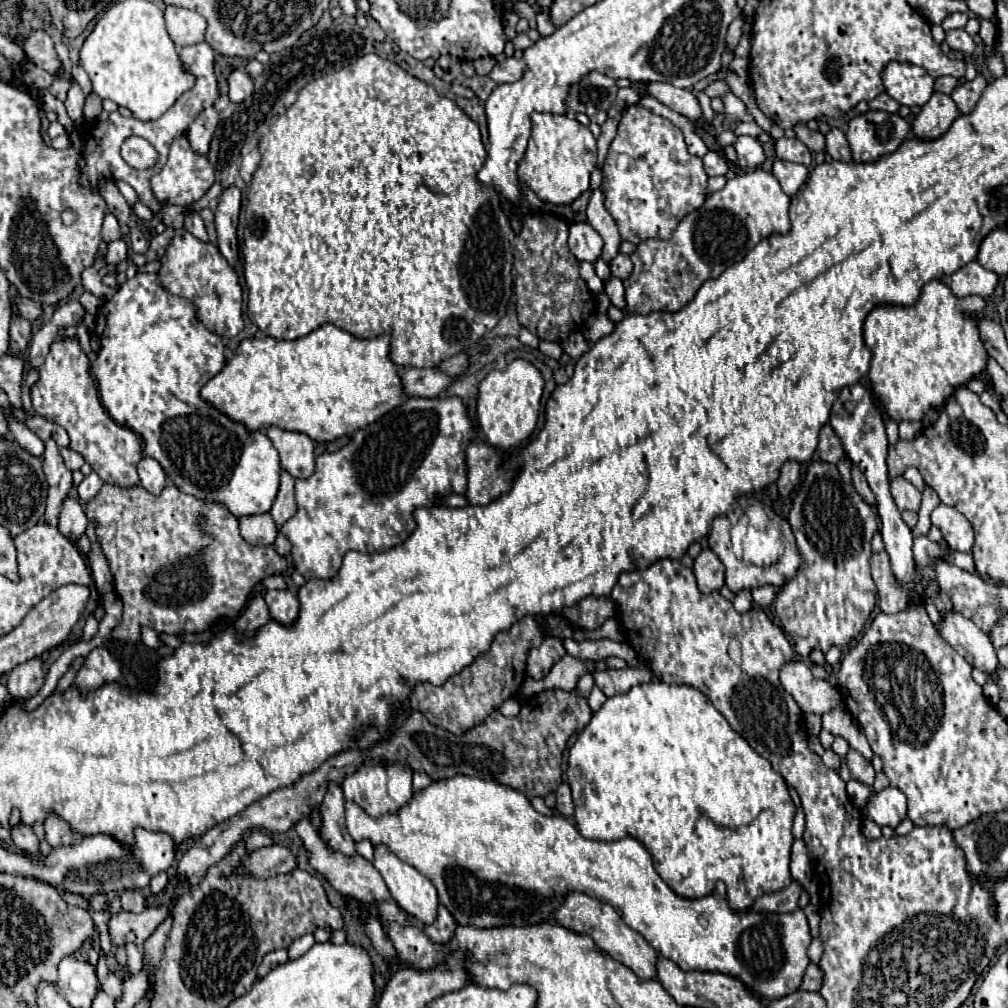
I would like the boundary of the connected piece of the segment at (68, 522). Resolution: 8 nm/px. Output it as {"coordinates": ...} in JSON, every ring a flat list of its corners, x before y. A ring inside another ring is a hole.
{"coordinates":[[66,498,62,508,60,508,60,516,58,516,58,530,70,538,72,542,76,542,84,530,88,526,88,518,86,512,82,508,82,504,76,498]]}

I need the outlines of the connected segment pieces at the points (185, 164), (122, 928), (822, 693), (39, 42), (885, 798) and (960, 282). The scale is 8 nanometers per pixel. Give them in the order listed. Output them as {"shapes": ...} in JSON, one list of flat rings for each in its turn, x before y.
{"shapes":[[[178,136,168,154,166,166,152,176,150,188,154,192,154,198,162,204,176,204,176,206,186,206,190,208,194,202,198,202,214,184,214,166,210,164,210,158,204,154,198,154,190,148,190,142,186,136]],[[168,906,146,908,140,914,118,912,108,922,112,944,122,946,126,942,134,942,138,948,142,948,144,942,154,934,154,928,158,928,158,924,162,924,162,920,166,920,168,912,170,912]],[[800,660,786,662,782,666,780,682,784,690,796,700,802,712,824,714,842,704,836,688,830,686,826,680,816,680,810,668]],[[44,30,32,32,28,36,28,40,24,42,24,52,28,56,28,60,32,60,34,64,38,64,40,68,44,68,50,74,56,74,60,68,60,60,54,52,54,44,50,40,50,36]],[[884,788,868,800,866,814,878,826,896,828,902,820,906,820,906,796,898,788]],[[976,260,962,266,958,272,952,274,950,288,956,296,990,296,996,290,998,284,998,274,992,270,982,268]]]}

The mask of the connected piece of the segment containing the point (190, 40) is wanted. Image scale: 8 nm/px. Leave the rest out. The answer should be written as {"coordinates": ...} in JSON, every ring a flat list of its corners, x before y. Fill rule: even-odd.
{"coordinates":[[166,6,164,18,166,18,168,34,178,48,198,44,204,40,206,18,200,16,198,12,178,6]]}

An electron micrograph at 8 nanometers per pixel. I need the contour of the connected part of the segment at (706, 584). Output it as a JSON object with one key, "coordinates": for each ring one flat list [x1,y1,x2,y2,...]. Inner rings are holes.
{"coordinates":[[704,548,694,560,694,576,698,580,700,592,716,592,724,586,724,568,718,556,710,548]]}

